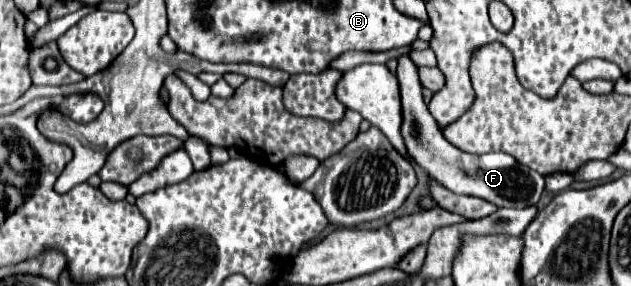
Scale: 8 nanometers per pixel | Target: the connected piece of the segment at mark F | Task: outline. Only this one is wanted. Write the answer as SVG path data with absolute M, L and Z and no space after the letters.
M408 55L398 59L398 71L396 71L398 83L400 83L400 95L402 95L402 137L406 143L408 153L412 159L438 183L442 183L446 189L458 193L458 195L474 195L480 199L486 199L494 203L496 207L532 207L538 205L540 195L544 191L544 177L526 165L520 165L512 155L506 153L486 153L486 155L470 155L454 145L450 145L442 131L438 129L438 123L430 115L420 87L418 67L412 63Z

